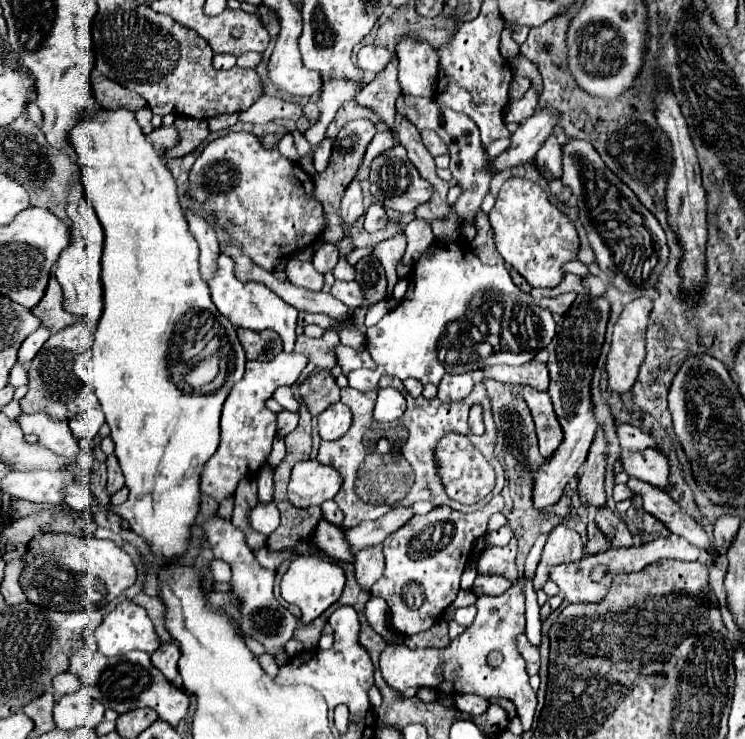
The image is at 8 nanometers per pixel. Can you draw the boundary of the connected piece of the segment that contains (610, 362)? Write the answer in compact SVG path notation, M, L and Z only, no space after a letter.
M636 298L630 304L626 304L626 308L622 310L616 326L614 326L614 334L612 334L612 346L610 346L610 354L606 358L606 380L608 380L608 388L612 392L628 392L638 376L638 368L644 360L644 336L646 336L646 324L648 324L648 314L652 310L652 302L650 298Z

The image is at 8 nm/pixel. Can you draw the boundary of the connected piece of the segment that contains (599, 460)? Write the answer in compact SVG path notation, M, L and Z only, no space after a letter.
M602 430L596 432L596 440L590 446L588 460L586 460L586 470L578 478L578 496L580 504L590 508L592 512L602 508L606 504L606 494L604 494L604 458L606 458L606 440Z

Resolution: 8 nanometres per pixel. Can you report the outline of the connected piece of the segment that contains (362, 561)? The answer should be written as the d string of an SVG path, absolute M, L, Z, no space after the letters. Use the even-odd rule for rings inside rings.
M372 546L364 548L354 556L354 576L358 584L364 590L370 590L370 586L382 578L384 574L384 556L382 556L382 546Z

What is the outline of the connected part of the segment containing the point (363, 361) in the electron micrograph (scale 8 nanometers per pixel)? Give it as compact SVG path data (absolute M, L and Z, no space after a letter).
M338 346L336 348L336 356L338 356L338 364L342 366L342 372L348 374L356 368L376 368L372 356L366 352L366 350L352 350L348 346Z

